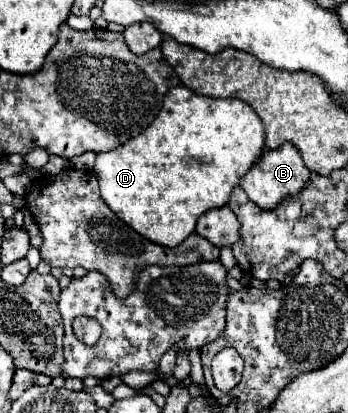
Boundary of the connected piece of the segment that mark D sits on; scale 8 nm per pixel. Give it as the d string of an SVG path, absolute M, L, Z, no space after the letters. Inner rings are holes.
M177 85L165 95L161 113L157 115L153 125L149 125L143 133L139 133L119 149L97 153L93 173L99 181L103 201L113 213L117 213L119 219L123 219L137 233L145 235L149 241L173 247L195 231L195 223L201 213L227 205L233 187L239 185L241 177L263 153L263 141L263 123L249 103L237 97L205 97L191 93L191 89L187 89L185 85Z

